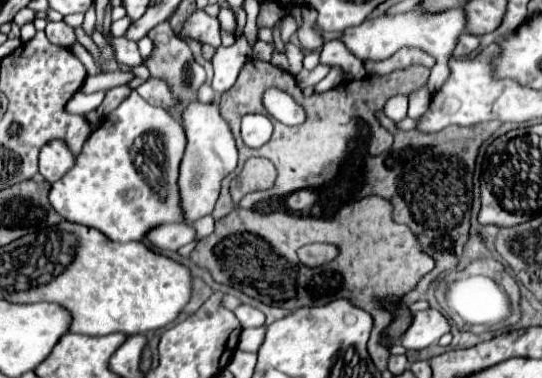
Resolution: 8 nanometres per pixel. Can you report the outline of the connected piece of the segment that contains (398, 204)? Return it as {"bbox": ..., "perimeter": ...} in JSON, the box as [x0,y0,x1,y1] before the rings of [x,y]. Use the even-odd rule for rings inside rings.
{"bbox":[356,112,484,302],"perimeter":[[[378,112],[376,118],[394,136],[394,144],[388,152],[364,162],[364,186],[356,196],[374,194],[386,198],[394,206],[392,218],[412,228],[422,252],[434,258],[434,270],[422,276],[406,296],[406,302],[416,302],[426,294],[430,280],[440,276],[440,272],[456,268],[456,260],[468,240],[472,188],[462,186],[472,182],[476,152],[484,138],[478,128],[472,128],[470,138],[466,138],[466,130],[460,126],[450,126],[436,134],[420,134],[418,130],[398,130],[384,112]]]}

